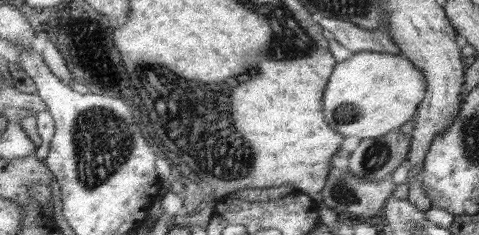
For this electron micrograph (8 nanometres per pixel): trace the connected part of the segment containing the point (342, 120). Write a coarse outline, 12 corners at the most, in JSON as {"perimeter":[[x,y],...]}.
{"perimeter":[[408,58],[336,65],[324,116],[346,138],[416,119],[426,74]]}

